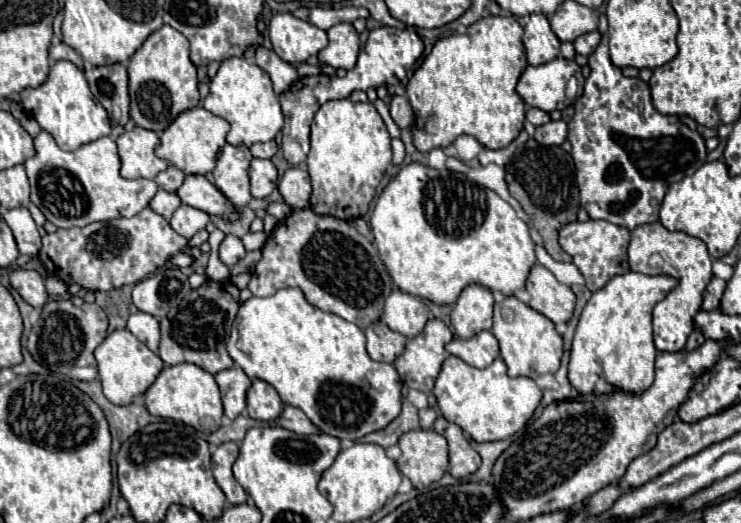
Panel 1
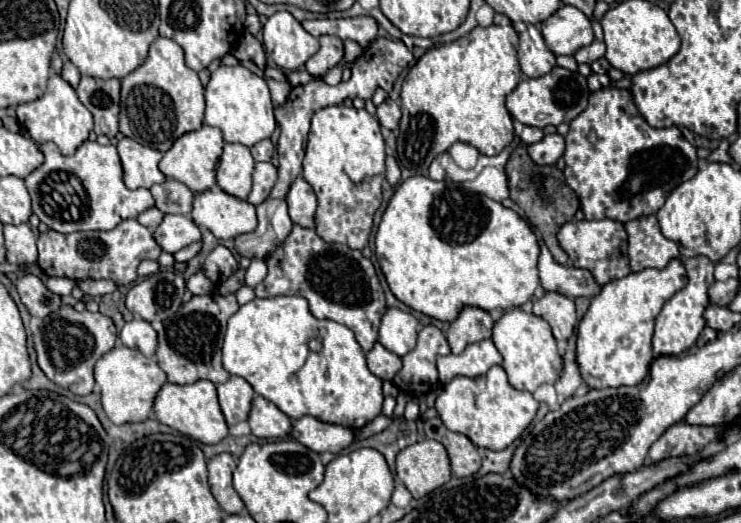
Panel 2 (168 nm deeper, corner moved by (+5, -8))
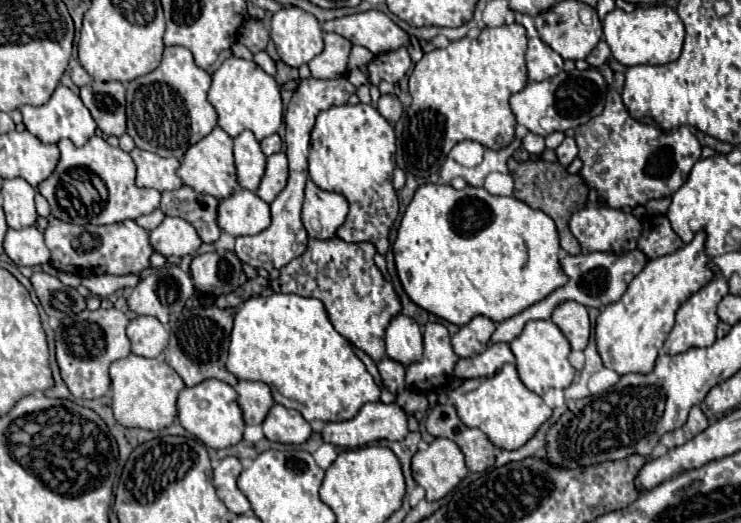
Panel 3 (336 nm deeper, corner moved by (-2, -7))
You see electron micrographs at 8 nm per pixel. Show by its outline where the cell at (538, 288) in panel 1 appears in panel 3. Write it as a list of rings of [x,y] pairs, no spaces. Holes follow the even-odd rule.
[[[564,302],[552,312],[552,322],[568,338],[572,350],[584,350],[590,340],[590,318],[586,306],[578,302]]]

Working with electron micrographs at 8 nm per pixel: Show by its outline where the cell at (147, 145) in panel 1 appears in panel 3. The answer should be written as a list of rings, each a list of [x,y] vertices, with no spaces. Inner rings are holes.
[[[134,148],[130,156],[138,168],[136,184],[140,188],[154,188],[158,192],[166,192],[184,186],[184,182],[176,174],[176,170],[180,168],[180,162],[176,158],[162,158],[140,148]]]

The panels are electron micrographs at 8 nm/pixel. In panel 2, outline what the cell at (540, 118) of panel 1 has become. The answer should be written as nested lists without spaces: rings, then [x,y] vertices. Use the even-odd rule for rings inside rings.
[[[525,127],[523,129],[523,133],[521,133],[521,141],[525,143],[525,145],[531,145],[531,143],[537,143],[537,141],[541,141],[543,139],[543,131],[541,129],[533,129],[533,127]]]

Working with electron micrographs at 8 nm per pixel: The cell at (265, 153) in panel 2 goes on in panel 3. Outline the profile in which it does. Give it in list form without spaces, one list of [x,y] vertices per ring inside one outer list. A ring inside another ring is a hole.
[[[272,134],[272,136],[266,136],[266,138],[260,142],[260,146],[262,146],[262,152],[264,152],[266,156],[270,156],[270,154],[274,154],[274,152],[280,152],[282,140],[280,140],[278,134]]]

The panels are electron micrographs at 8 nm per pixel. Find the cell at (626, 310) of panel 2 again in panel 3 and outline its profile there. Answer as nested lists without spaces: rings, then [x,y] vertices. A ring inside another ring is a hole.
[[[702,230],[684,248],[650,260],[628,284],[622,298],[600,312],[596,320],[596,344],[606,368],[616,370],[620,376],[628,372],[652,372],[656,356],[674,326],[676,310],[684,304],[684,300],[688,300],[688,296],[712,280],[712,270],[708,268],[712,258],[704,254],[704,240],[706,232]]]

